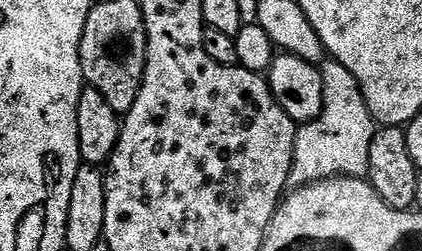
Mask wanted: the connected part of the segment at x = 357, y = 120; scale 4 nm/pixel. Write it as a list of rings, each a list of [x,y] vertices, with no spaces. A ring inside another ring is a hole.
[[[334,59],[322,62],[323,113],[316,121],[298,126],[295,134],[295,158],[291,164],[290,184],[295,187],[327,181],[331,177],[361,177],[369,174],[369,151],[377,132],[377,123],[359,90],[357,79]]]

